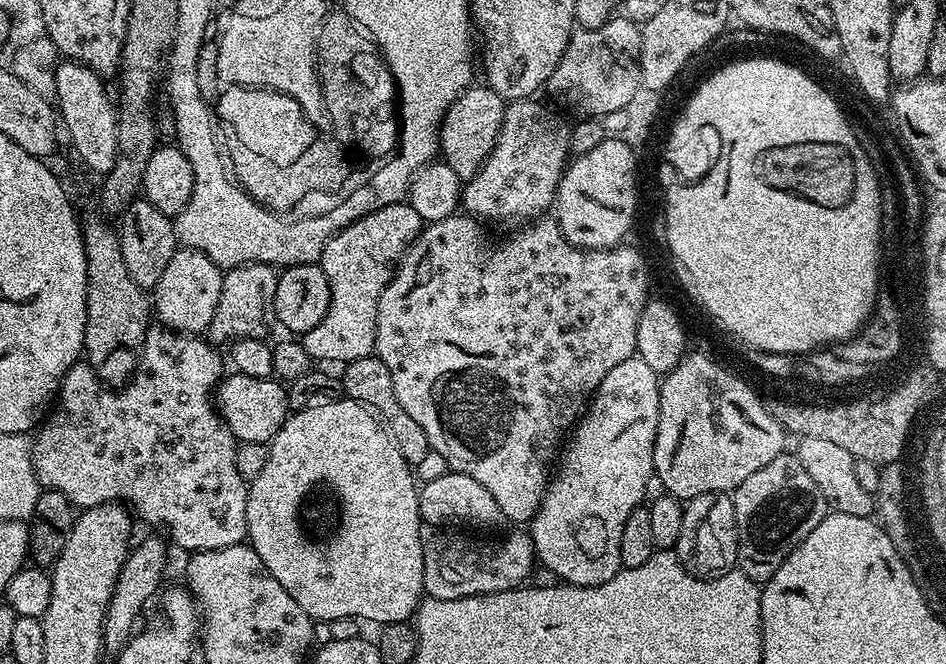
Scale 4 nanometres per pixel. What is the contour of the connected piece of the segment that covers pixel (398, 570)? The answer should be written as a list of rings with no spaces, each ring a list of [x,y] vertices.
[[[341,398],[328,403],[319,402],[306,409],[293,411],[289,415],[278,430],[278,434],[268,444],[268,457],[262,474],[258,474],[258,478],[254,478],[248,484],[246,518],[248,519],[247,539],[250,541],[251,548],[257,552],[266,570],[282,584],[283,590],[286,590],[286,593],[290,594],[290,597],[294,598],[294,601],[298,602],[313,620],[332,621],[355,617],[361,622],[373,620],[378,624],[377,626],[385,626],[411,621],[416,609],[422,603],[422,597],[425,595],[422,578],[424,540],[422,535],[420,536],[422,521],[418,484],[414,479],[413,469],[404,461],[391,435],[382,427],[381,421],[365,405],[357,401]]]

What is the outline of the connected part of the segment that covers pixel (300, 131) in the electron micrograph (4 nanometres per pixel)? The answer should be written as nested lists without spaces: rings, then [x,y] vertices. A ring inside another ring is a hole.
[[[234,84],[223,89],[224,93],[220,96],[220,101],[214,104],[215,115],[221,113],[232,121],[235,129],[240,132],[248,145],[251,145],[256,152],[263,153],[269,160],[279,161],[284,164],[285,161],[296,160],[296,156],[304,151],[305,145],[312,138],[311,128],[308,126],[307,119],[300,114],[302,106],[293,96],[288,96],[284,92],[275,92],[273,88],[247,88],[245,84]]]

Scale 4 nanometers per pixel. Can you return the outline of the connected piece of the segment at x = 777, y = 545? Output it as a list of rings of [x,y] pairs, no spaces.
[[[782,454],[774,462],[766,462],[762,470],[754,470],[731,493],[731,498],[736,515],[736,562],[746,578],[757,582],[767,582],[830,511],[822,490],[814,486],[794,454]]]

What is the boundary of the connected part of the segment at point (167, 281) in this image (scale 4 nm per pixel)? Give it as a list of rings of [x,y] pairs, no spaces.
[[[181,247],[172,255],[170,262],[166,265],[166,270],[162,270],[162,278],[158,278],[156,283],[154,289],[155,319],[163,327],[173,328],[176,332],[207,333],[210,322],[214,318],[214,310],[218,307],[218,294],[222,294],[223,281],[224,272],[206,254],[202,254],[193,248]]]

